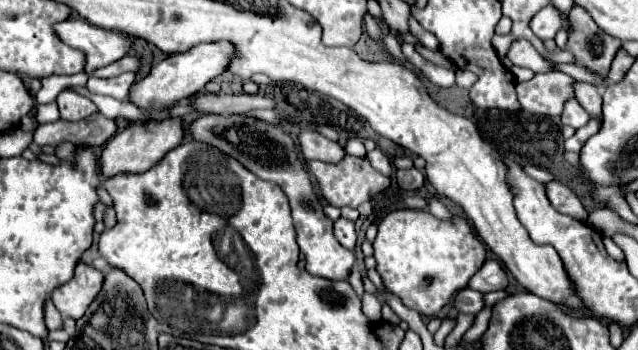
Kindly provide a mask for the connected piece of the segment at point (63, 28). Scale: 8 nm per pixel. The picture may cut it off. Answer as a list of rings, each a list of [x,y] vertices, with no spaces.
[[[69,18],[57,24],[57,34],[61,34],[65,44],[85,52],[87,74],[123,58],[133,48],[133,38],[129,34],[97,28],[83,18]]]

